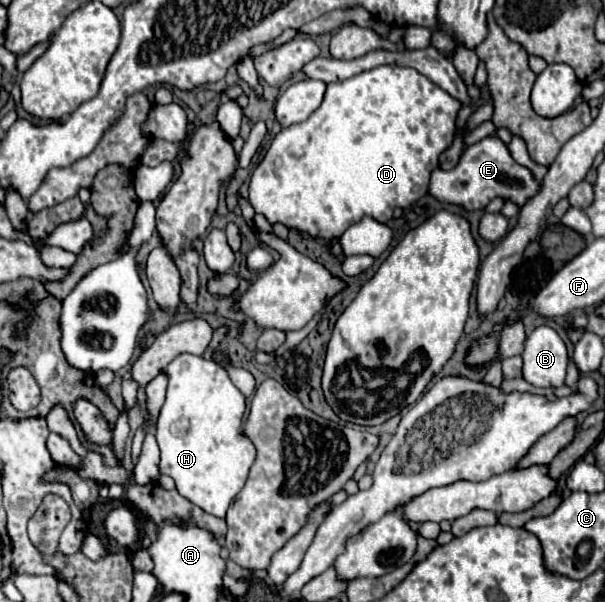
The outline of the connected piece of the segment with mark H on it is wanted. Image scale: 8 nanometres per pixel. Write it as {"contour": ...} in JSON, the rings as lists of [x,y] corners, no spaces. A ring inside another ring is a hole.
{"contour":[[[179,355],[163,371],[169,375],[169,389],[155,433],[161,449],[159,471],[175,479],[183,497],[223,519],[255,461],[255,447],[241,433],[245,397],[221,365],[203,357]]]}

